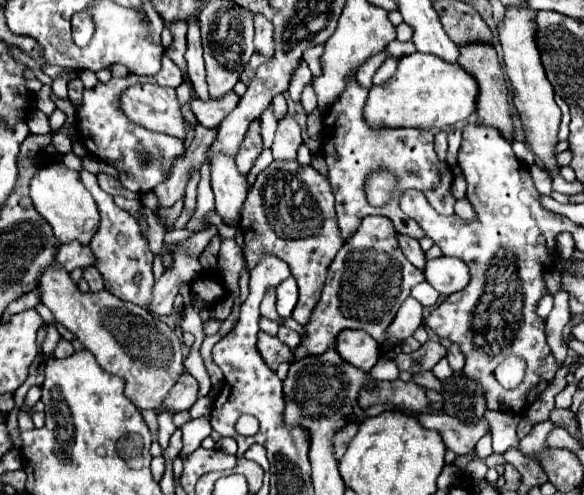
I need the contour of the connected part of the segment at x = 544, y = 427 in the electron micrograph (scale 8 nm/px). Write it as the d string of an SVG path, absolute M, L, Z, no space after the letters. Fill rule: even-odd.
M549 419L536 424L530 433L520 440L520 451L528 458L536 459L535 454L549 449L546 440L554 427Z

